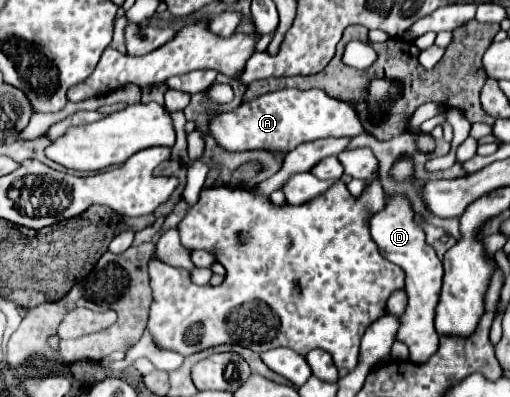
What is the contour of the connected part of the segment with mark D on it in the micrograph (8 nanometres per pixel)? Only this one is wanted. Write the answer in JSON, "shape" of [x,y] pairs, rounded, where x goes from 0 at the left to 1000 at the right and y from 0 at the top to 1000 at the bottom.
{"shape":[[[780,494],[780,499],[761,499],[761,514],[753,529],[729,539],[722,549],[725,569],[725,594],[741,615],[745,640],[780,665],[796,685],[796,741],[800,741],[800,771],[796,786],[784,796],[784,826],[776,856],[792,861],[804,877],[804,907],[816,917],[831,917],[847,892],[859,882],[859,841],[851,831],[851,796],[855,796],[855,771],[863,756],[863,730],[867,730],[867,660],[859,655],[851,625],[831,610],[831,584],[827,574],[812,559],[812,534],[804,514]]]}

